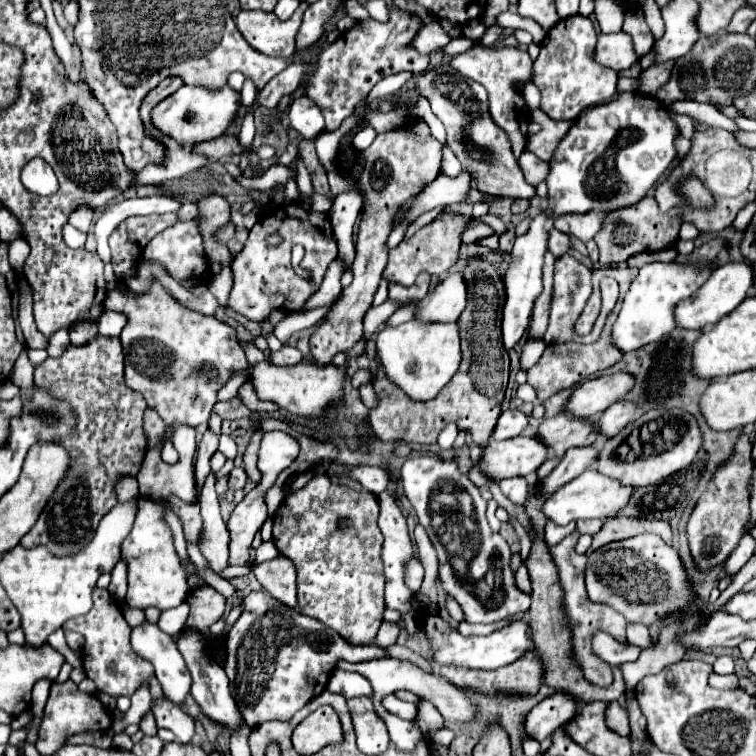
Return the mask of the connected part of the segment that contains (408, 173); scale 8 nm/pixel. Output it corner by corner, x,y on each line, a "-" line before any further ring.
420,122
414,126
414,130
408,130
408,132
396,130
396,132
378,134
372,146
364,150
366,162
364,162
364,172
358,182
354,182
350,176
342,176
340,170
328,172
330,192
336,196
348,190
360,190
364,198
364,210
362,210
362,224
360,224
360,232
356,240
356,260
352,264
354,280
348,288
342,290
336,304
328,310
324,324
320,324
310,338
310,354
312,354
314,364
328,366
336,352
348,352
360,340
364,314
370,308
370,302
378,290
378,282
382,278
382,272
388,260
386,238
392,230
390,214
398,210
400,202
416,196
424,184
432,182
440,174
440,158
442,158
442,144
434,140
430,136
428,126

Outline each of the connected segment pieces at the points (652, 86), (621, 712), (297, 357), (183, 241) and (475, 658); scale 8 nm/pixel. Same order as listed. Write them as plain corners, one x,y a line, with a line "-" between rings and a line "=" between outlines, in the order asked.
666,62
664,66
652,66
652,68
648,68
646,72
640,74
640,80
642,80
640,92
654,96
656,90
658,90
658,86
660,86
666,78
670,78
670,62
=
612,702
608,706
608,726
618,734
630,734
630,718
624,708
618,706
618,702
=
282,346
278,352
270,354
270,362
276,366
296,366
298,362
302,362
302,354
298,348
=
194,220
176,222
162,234
156,234
144,248
144,258
158,260
172,278
208,280
208,260
202,248
202,236
=
428,614
426,622
422,622
424,632
428,634
434,652
434,662
438,664
454,664
454,666
466,666
466,668
478,668
478,670
496,670
502,666
508,666
522,658
526,652
534,652
534,642
528,636
530,624
526,620
512,622
504,626
502,630
496,630
488,636
462,636
454,628
448,626
438,614

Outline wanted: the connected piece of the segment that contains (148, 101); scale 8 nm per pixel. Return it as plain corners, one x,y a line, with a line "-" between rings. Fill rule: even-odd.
170,76
170,78
166,78
166,80
162,80
146,98
144,98
144,102
142,102
142,108
140,108
140,116
142,116
142,120
144,120
144,126
146,126
146,132
148,130
154,130
156,134
162,134
158,128
152,128
152,120
150,120
150,114
152,114
152,108
154,106
158,106
164,98
168,98
170,94
174,94
178,88
182,86
182,80
178,78
178,76

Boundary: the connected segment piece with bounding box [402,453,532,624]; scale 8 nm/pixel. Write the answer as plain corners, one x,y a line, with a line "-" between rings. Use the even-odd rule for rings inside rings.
425,453
410,456
402,466
402,484
404,484
404,494
412,502
420,524
426,528
426,532
432,540
432,546
438,552
440,584
442,584
446,594
450,594
452,598
458,600
458,604
462,606
462,612
464,612
464,620
466,622
490,624
490,622
498,622
498,620
502,620
510,614
526,612
530,608
532,596
522,592
514,582
514,572
510,568
510,558
512,558
510,546
500,534
494,534
490,530
486,514
484,514
486,512
486,500
480,496
480,490
462,472
458,472
456,462
454,460
430,458
-
456,492
470,496
472,502
460,502

